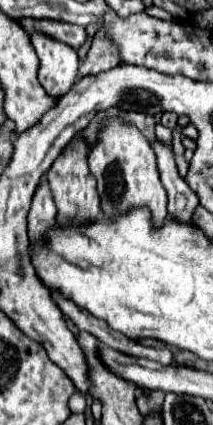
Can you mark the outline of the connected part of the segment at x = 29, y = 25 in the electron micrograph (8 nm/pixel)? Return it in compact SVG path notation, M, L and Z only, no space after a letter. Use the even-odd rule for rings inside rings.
M17 19L17 23L29 33L43 33L43 35L49 35L61 43L67 43L71 45L73 49L79 49L85 39L87 39L87 33L83 27L77 27L77 25L71 25L71 23L63 23L63 21L53 21L53 19Z

